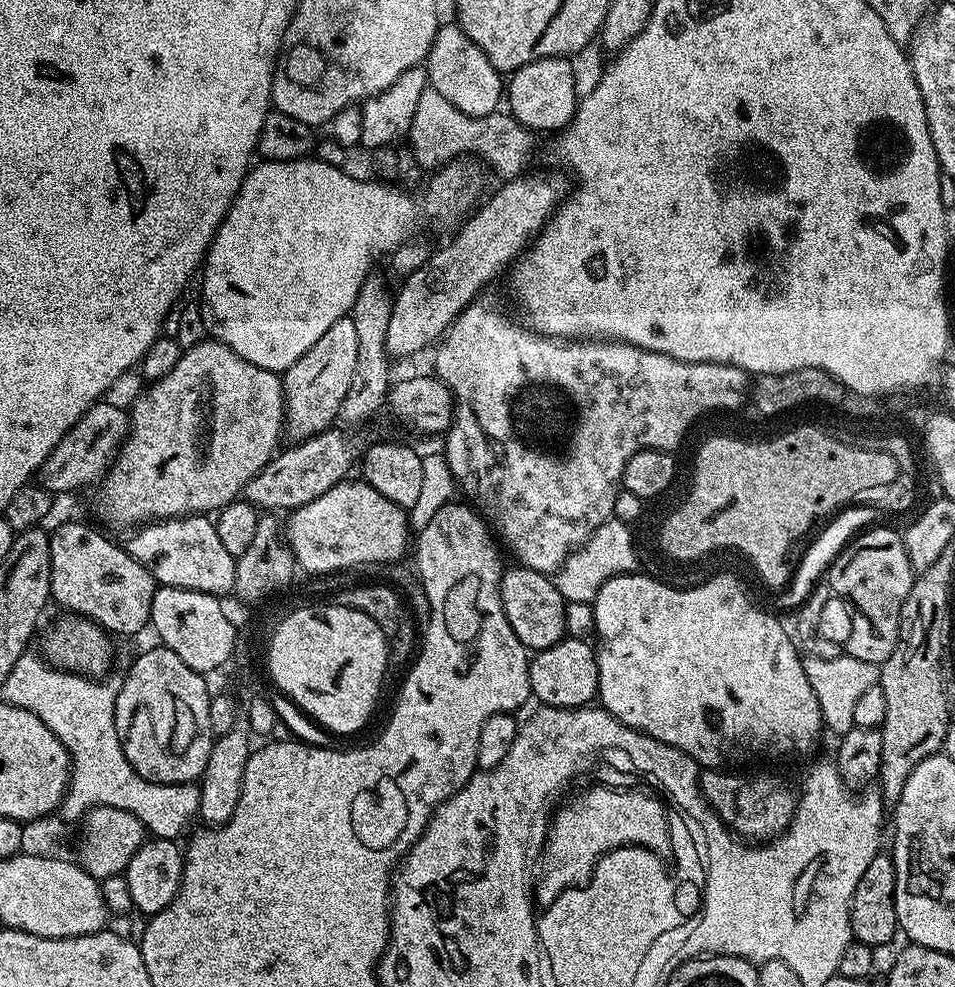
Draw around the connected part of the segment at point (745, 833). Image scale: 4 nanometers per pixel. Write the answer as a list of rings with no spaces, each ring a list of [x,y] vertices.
[[[704,770],[700,792],[723,824],[748,842],[767,842],[782,836],[796,813],[797,793],[780,776],[743,776],[740,770]]]

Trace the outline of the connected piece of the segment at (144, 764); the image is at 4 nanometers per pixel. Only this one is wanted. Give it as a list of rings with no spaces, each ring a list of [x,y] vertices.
[[[201,673],[172,676],[172,684],[160,684],[156,692],[148,692],[128,728],[118,732],[122,754],[139,776],[155,784],[191,784],[199,781],[206,770],[214,737],[210,730],[210,691]]]

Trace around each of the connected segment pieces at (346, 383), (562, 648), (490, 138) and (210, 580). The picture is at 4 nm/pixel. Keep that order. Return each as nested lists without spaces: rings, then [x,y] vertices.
[[[346,315],[334,322],[294,366],[283,372],[284,422],[287,435],[292,435],[293,441],[309,440],[337,423],[342,398],[346,398],[346,390],[350,390],[354,362],[358,362],[358,334],[351,315]]]
[[[565,638],[554,646],[535,653],[528,661],[532,696],[549,708],[582,708],[598,696],[596,649],[588,640]]]
[[[431,86],[422,92],[418,100],[414,120],[406,137],[415,160],[427,170],[439,169],[468,153],[474,156],[482,154],[501,181],[512,180],[525,173],[534,150],[534,139],[535,133],[518,123],[511,113],[497,110],[482,116],[464,114]]]
[[[193,514],[191,516],[173,516],[171,520],[158,520],[150,524],[137,527],[136,532],[126,541],[128,553],[138,562],[150,570],[150,574],[156,579],[157,585],[166,588],[185,588],[195,592],[205,592],[213,598],[224,598],[234,589],[234,570],[236,569],[236,557],[231,556],[218,538],[218,530],[215,523],[207,515]]]

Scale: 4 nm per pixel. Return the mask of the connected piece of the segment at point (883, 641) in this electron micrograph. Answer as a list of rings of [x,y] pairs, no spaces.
[[[872,526],[861,531],[859,535],[848,541],[835,560],[828,565],[826,583],[833,593],[836,592],[852,607],[852,629],[848,632],[847,655],[862,658],[862,662],[882,665],[894,654],[894,646],[900,637],[900,615],[902,602],[906,602],[906,594],[914,579],[914,569],[906,554],[904,537],[892,528]]]

